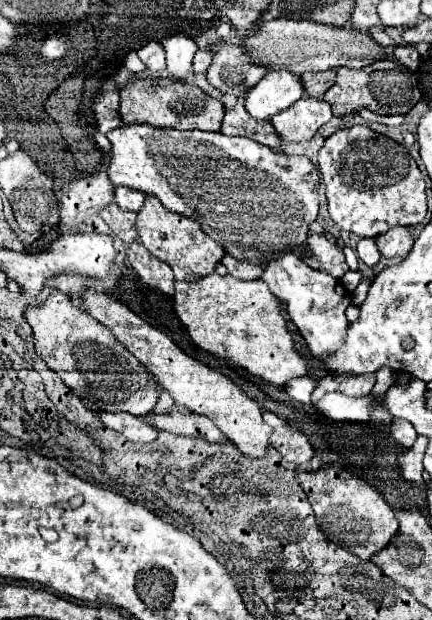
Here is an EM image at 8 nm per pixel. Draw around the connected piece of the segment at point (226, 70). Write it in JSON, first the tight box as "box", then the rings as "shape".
{"box":[207,38,267,96],"shape":[[[217,38],[209,40],[207,50],[213,50],[213,46],[217,46],[217,50],[213,54],[211,66],[207,68],[207,80],[217,90],[239,96],[253,88],[267,74],[267,70],[257,66],[239,44]]]}

